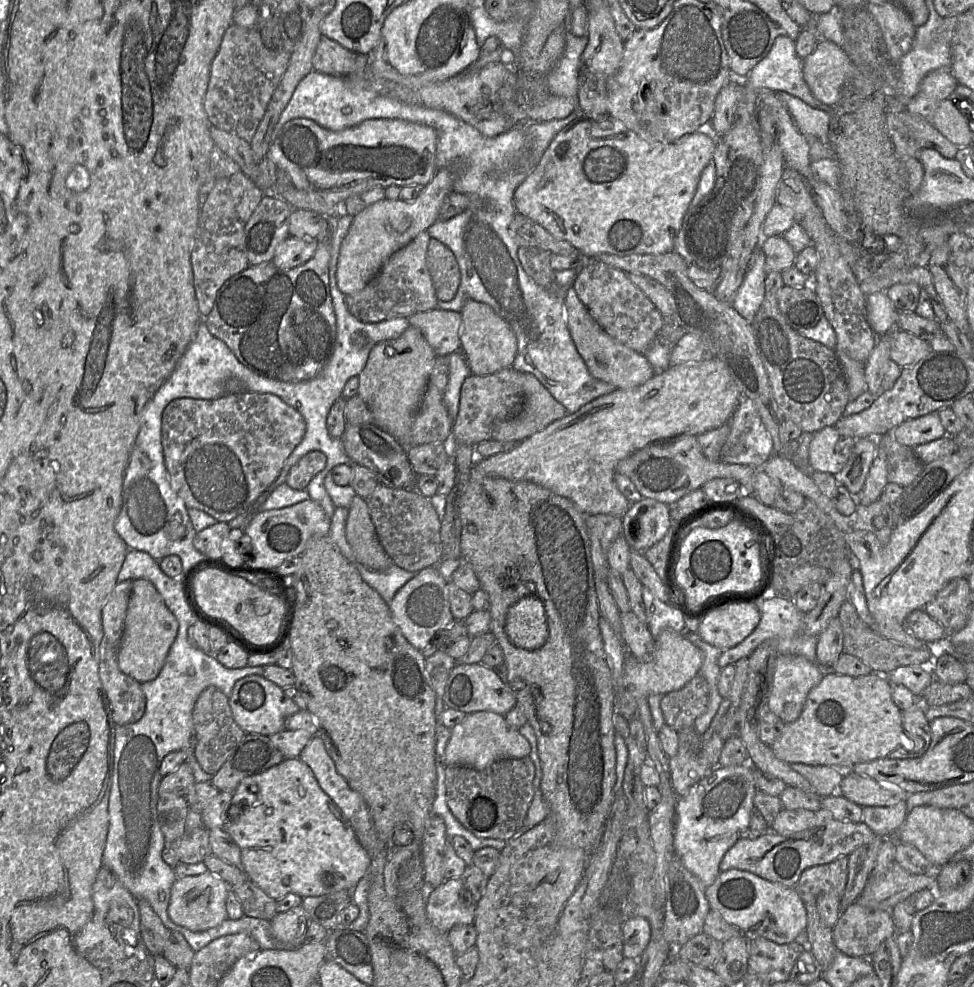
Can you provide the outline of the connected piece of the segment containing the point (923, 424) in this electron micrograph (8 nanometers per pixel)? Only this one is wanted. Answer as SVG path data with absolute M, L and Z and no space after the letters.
M938 412L907 420L892 431L898 443L910 448L938 440L946 435Z

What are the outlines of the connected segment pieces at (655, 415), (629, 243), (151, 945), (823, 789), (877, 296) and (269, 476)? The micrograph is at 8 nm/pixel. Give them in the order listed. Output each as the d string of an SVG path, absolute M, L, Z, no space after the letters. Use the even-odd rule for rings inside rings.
M717 358L670 366L661 372L655 372L650 379L639 386L616 389L589 402L575 413L554 421L523 440L511 451L477 458L472 470L481 475L501 477L510 481L533 482L571 500L585 515L609 514L622 518L631 503L615 483L617 464L648 445L683 435L698 436L721 426L731 419L741 399L742 395L729 368Z
M582 115L563 127L553 137L538 164L516 188L513 197L514 206L518 213L541 225L555 238L566 240L572 244L586 259L595 259L600 254L624 256L668 253L673 251L675 238L681 230L684 216L695 195L701 174L712 160L715 143L715 138L708 133L700 131L686 135L680 140L671 143L649 142L640 138L635 132L629 130L620 121L610 116L589 118Z
M137 899L140 914L140 932L147 950L153 955L162 955L169 938L170 929L164 926L159 916L150 904L143 899Z
M792 763L791 768L806 778L820 798L837 794L844 777L844 771L824 765Z
M877 292L866 297L866 319L877 336L883 336L896 329L899 311L886 292Z
M244 391L216 399L178 398L162 413L161 443L168 479L187 508L194 508L228 523L247 512L277 479L285 460L302 440L306 430L302 415L278 396Z

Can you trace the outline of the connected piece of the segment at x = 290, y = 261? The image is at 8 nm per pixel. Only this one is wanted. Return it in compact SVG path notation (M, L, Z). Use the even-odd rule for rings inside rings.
M290 236L276 248L272 263L281 269L291 269L306 263L315 253L317 239Z

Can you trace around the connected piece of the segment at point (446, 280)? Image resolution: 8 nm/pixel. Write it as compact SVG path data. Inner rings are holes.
M431 237L426 261L437 299L451 301L461 282L461 271L455 254L444 243Z

